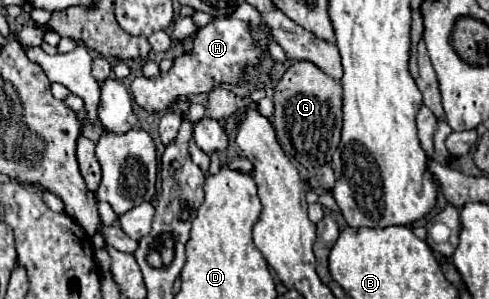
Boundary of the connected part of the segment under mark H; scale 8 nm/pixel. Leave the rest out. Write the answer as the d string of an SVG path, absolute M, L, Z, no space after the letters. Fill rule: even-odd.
M222 17L210 21L194 35L194 53L184 53L178 57L168 73L160 73L156 79L136 77L130 83L134 101L150 113L166 113L178 97L190 97L200 93L210 93L218 83L240 83L240 77L248 65L260 61L262 51L256 47L252 31L244 21Z

